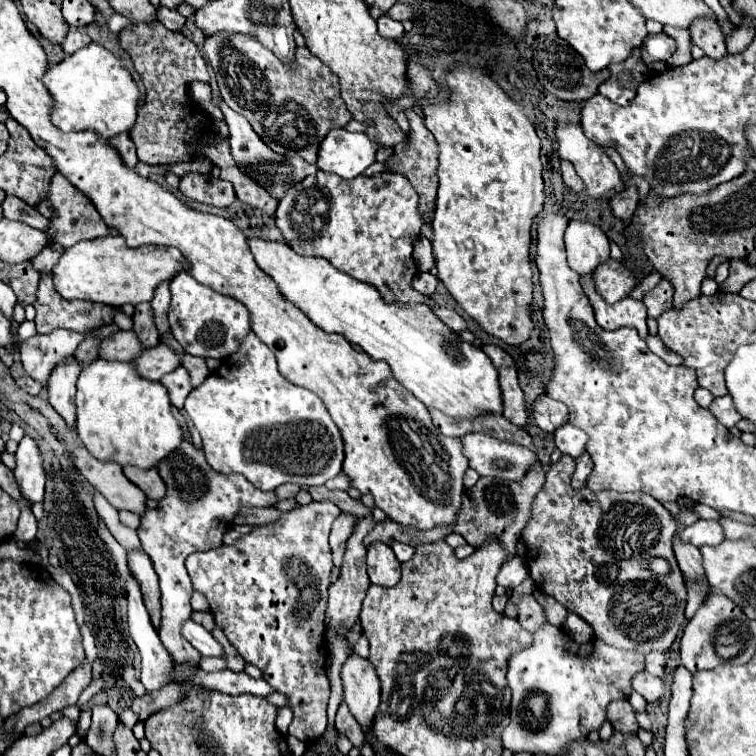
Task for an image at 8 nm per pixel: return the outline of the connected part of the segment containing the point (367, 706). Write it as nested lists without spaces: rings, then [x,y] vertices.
[[[353,655],[343,665],[341,679],[345,687],[345,703],[367,735],[379,707],[379,677],[367,659]]]

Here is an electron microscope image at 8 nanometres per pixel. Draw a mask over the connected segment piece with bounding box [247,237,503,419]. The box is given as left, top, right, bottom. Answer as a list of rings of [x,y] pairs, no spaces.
[[[247,237],[247,243],[257,265],[277,283],[279,293],[287,301],[299,307],[319,329],[327,333],[339,333],[349,343],[359,345],[369,357],[385,361],[391,367],[393,377],[427,407],[437,409],[455,419],[477,419],[489,413],[503,413],[503,399],[501,399],[501,389],[497,383],[497,369],[493,367],[489,357],[483,353],[483,349],[459,339],[459,335],[455,335],[447,325],[443,325],[427,309],[427,305],[385,303],[383,297],[377,293],[377,289],[373,289],[373,285],[349,277],[347,273],[335,269],[325,259],[301,257],[293,249],[289,249],[289,245],[281,241]]]

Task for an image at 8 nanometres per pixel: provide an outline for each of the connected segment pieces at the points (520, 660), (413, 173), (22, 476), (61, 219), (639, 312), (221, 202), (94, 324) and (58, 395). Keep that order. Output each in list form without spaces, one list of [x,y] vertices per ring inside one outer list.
[[[545,623],[545,625],[535,633],[533,645],[531,645],[529,649],[523,649],[521,653],[517,653],[517,655],[513,655],[513,657],[509,659],[509,665],[507,665],[507,683],[509,683],[509,687],[511,687],[513,699],[511,699],[511,723],[509,723],[509,727],[503,731],[503,747],[509,749],[509,751],[513,751],[513,753],[525,751],[525,753],[531,753],[531,755],[553,755],[553,753],[559,753],[565,745],[569,745],[569,741],[583,739],[583,737],[587,737],[589,731],[599,729],[599,727],[603,725],[603,721],[605,721],[605,707],[609,705],[609,701],[611,701],[611,699],[627,699],[627,695],[631,693],[629,681],[631,681],[633,673],[639,673],[639,671],[643,671],[643,669],[645,669],[645,655],[641,655],[641,653],[617,649],[598,639],[594,640],[593,643],[577,645],[563,629],[559,629],[559,627],[551,625],[551,623]]]
[[[405,111],[409,123],[411,123],[411,131],[409,131],[409,145],[397,145],[395,153],[385,161],[387,171],[391,173],[399,173],[403,177],[407,177],[411,181],[411,185],[415,187],[417,195],[419,195],[419,213],[423,217],[423,223],[431,223],[431,213],[435,211],[435,195],[437,195],[437,141],[433,137],[433,133],[425,127],[423,119],[413,111]]]
[[[23,437],[19,443],[19,449],[15,453],[17,465],[13,469],[15,481],[19,485],[21,495],[33,505],[43,501],[45,493],[45,471],[41,463],[41,453],[31,437]]]
[[[57,173],[51,181],[51,191],[49,191],[49,197],[47,197],[53,207],[55,207],[55,215],[49,219],[51,225],[47,229],[47,237],[51,241],[57,241],[59,245],[65,245],[65,247],[71,247],[79,241],[87,241],[87,239],[97,239],[97,237],[103,237],[109,233],[105,221],[101,219],[101,215],[97,213],[95,205],[89,201],[89,197],[85,193],[81,193],[77,187],[73,187],[61,173]]]
[[[591,275],[581,277],[581,281],[585,283],[585,293],[595,309],[595,319],[603,329],[619,329],[619,327],[633,327],[637,329],[637,333],[645,339],[647,337],[647,309],[643,305],[643,301],[635,301],[635,299],[621,299],[613,305],[605,305],[605,301],[601,301],[599,293],[595,293],[593,289],[593,281]]]
[[[197,173],[185,175],[181,179],[179,191],[193,201],[213,207],[229,207],[235,201],[235,191],[229,181],[215,177],[201,177]]]
[[[45,271],[41,273],[39,279],[39,289],[37,289],[37,299],[33,303],[37,315],[35,315],[35,325],[37,325],[37,333],[51,333],[53,329],[71,329],[71,331],[79,331],[79,333],[87,333],[91,329],[97,329],[101,325],[109,325],[113,323],[113,313],[117,311],[115,307],[109,305],[101,305],[101,303],[91,303],[91,301],[67,301],[63,299],[53,285],[53,273]]]
[[[69,357],[53,369],[47,385],[49,403],[71,429],[75,429],[75,383],[79,373],[81,365],[73,357]]]

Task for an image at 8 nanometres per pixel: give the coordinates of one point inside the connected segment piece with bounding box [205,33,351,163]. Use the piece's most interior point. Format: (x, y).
(292, 108)

